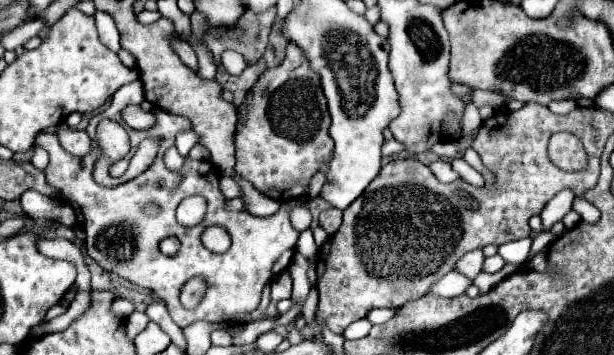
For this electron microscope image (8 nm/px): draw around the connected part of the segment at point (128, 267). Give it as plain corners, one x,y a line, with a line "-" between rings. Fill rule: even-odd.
141,80
119,88
113,94
111,106
105,112
91,118
87,134
93,140
93,150
83,158
77,158
77,156
71,156
69,152
65,152
55,134
41,132
35,140
35,144
43,146
49,152
49,164
45,168
47,184
57,188
61,198
69,206
73,206
73,210
77,214
77,222
87,232
87,240
85,240
87,254
105,272
119,274
121,278
125,278
137,286
153,290
167,304
169,314
173,316
173,320
181,328
189,326
195,320
211,320
211,322
221,324
221,322
225,322
225,318
231,318
235,314
251,314
259,306
263,286
269,280
273,280
275,276
279,276
279,272
283,272
293,258
299,232
289,222
291,208
287,204
281,204
277,214
267,216
267,218
257,218
247,212
227,212
223,208
223,194
219,190
219,176
215,174
215,168
211,166
211,162
199,162
199,160
191,160
186,157
181,170
177,170
177,172
169,170
163,162
163,154
167,148
174,145
176,135
181,131
191,130
192,124
187,118
171,114
161,108
155,108
155,112
153,112
157,118
153,128
135,130
135,128
129,128
127,124
123,124
125,130
129,132
129,138
131,138
131,152
137,150
137,146
143,138
155,136
161,140
159,154
157,154
155,162
151,164
151,168
147,168
137,178
133,178
125,184
119,184
115,188
105,188
105,186
95,184
93,166
101,154
96,137
99,122
103,118
121,122
121,110
127,105
140,105
144,99
-
191,194
199,194
205,198
207,212
205,212
205,218
197,226
185,228
175,220
175,210
177,210
179,202
-
147,202
157,202
161,206
161,212
153,218
147,218
143,214
143,206
-
211,224
219,224
219,226
227,228
227,232
231,234
233,244
231,244
229,252
213,254
203,248
201,232
-
167,236
177,236
181,242
181,248
175,256
165,256
159,252
159,240
163,240
-
197,276
201,276
205,280
207,290
203,294
203,300
193,310
185,310
179,302
181,288
187,280
197,278

